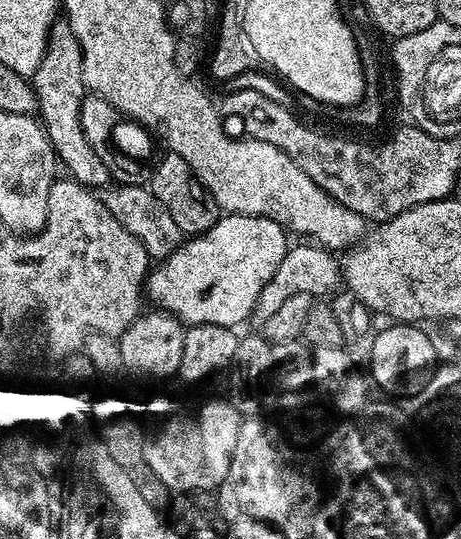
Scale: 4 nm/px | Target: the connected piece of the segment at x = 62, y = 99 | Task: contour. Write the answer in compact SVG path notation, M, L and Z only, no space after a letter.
M57 21L48 34L48 48L30 82L36 93L38 117L56 151L59 162L66 165L71 178L89 189L100 189L111 182L111 175L94 147L86 140L80 121L82 101L86 94L82 77L78 37L67 21Z

